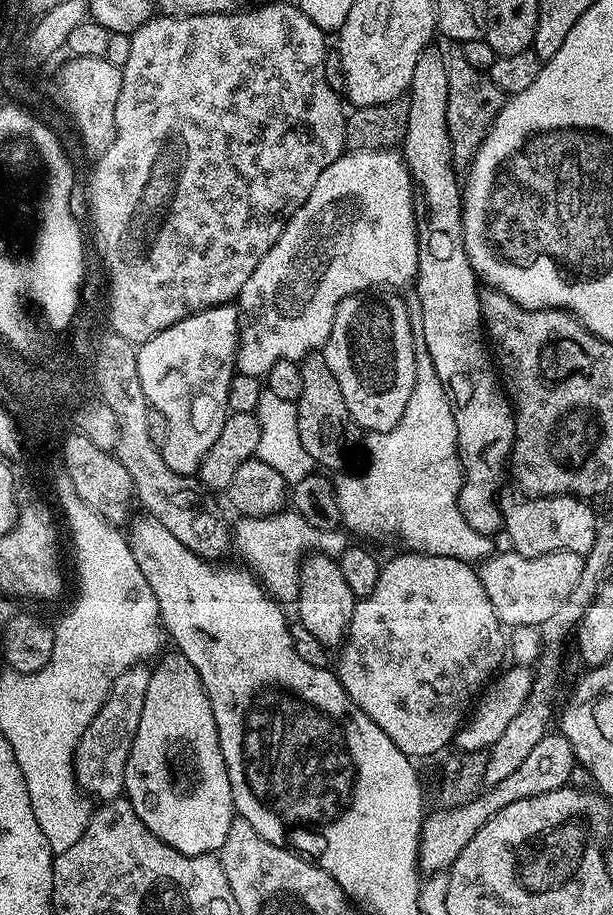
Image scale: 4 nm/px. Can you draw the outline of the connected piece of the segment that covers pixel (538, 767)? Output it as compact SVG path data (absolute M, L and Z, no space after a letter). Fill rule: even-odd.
M562 734L544 736L542 742L538 742L538 746L534 746L534 750L530 750L530 754L523 760L522 766L518 766L518 770L514 770L514 774L510 774L502 782L491 785L487 790L481 791L480 795L476 799L471 800L466 806L461 808L441 807L439 809L440 812L429 811L425 815L424 825L420 831L419 871L424 874L440 874L451 868L454 861L458 858L458 854L462 854L466 842L470 842L470 838L474 838L474 834L478 834L478 830L482 830L482 826L486 826L486 822L490 818L494 818L494 814L498 814L498 810L510 806L510 802L518 802L522 798L534 798L538 794L546 794L547 792L553 792L565 787L571 781L568 779L571 778L572 771L577 771L577 768L578 761L574 754L574 746L570 746L570 742L566 737Z

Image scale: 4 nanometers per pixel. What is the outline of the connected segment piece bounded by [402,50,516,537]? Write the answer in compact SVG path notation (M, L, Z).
M426 50L422 53L422 55L418 58L418 66L414 66L414 78L412 79L412 86L410 91L406 96L406 103L408 105L408 128L404 131L404 139L402 141L402 155L404 157L404 163L408 166L408 172L412 176L412 187L414 189L412 197L414 198L414 206L416 207L416 237L418 238L418 270L416 271L416 279L414 281L414 290L418 294L418 302L422 306L422 336L424 337L424 341L426 342L426 346L428 347L428 353L430 354L430 362L434 362L434 370L438 374L438 378L441 382L444 383L445 388L448 389L448 396L452 400L452 409L454 410L454 422L456 423L456 450L460 454L460 467L464 473L464 485L460 487L460 513L462 514L462 518L466 518L466 522L468 525L472 527L478 534L482 534L483 536L495 537L497 535L496 531L499 533L502 528L502 517L500 515L500 506L498 503L498 497L501 495L502 489L500 489L500 483L504 480L504 472L506 476L506 469L510 464L510 457L512 454L512 443L514 442L514 438L516 437L516 414L512 407L512 401L508 399L503 387L502 381L498 375L497 365L494 363L493 357L490 355L490 348L486 340L486 333L484 330L484 322L480 318L480 292L478 291L478 287L476 288L476 284L478 285L478 277L476 272L470 266L470 258L466 254L466 250L464 249L464 223L462 222L462 214L464 213L464 201L462 199L462 184L458 179L456 181L456 176L458 176L458 170L452 164L452 151L450 150L450 134L448 133L448 127L446 126L446 94L448 93L448 66L443 55L440 56L436 52L432 52L433 50Z

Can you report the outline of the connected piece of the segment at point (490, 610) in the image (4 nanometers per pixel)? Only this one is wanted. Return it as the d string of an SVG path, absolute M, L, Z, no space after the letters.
M404 550L401 556L396 556L393 560L387 561L385 559L374 590L370 590L368 596L361 596L357 599L356 609L350 618L348 634L338 649L340 657L337 660L335 657L334 660L334 671L337 678L342 682L346 694L350 694L354 703L380 727L382 734L386 734L386 738L390 738L390 742L394 742L394 746L398 746L398 750L405 752L409 758L432 756L435 752L442 751L447 744L453 743L470 705L477 699L481 689L501 671L502 665L505 663L505 661L503 662L504 656L506 660L505 629L500 623L494 602L490 602L490 594L486 594L486 590L482 586L479 571L475 567L471 568L472 566L469 561L459 560L453 556L429 556L415 550Z

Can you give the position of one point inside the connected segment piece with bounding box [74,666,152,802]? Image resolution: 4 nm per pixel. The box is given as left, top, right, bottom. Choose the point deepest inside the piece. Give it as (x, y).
(99, 764)

